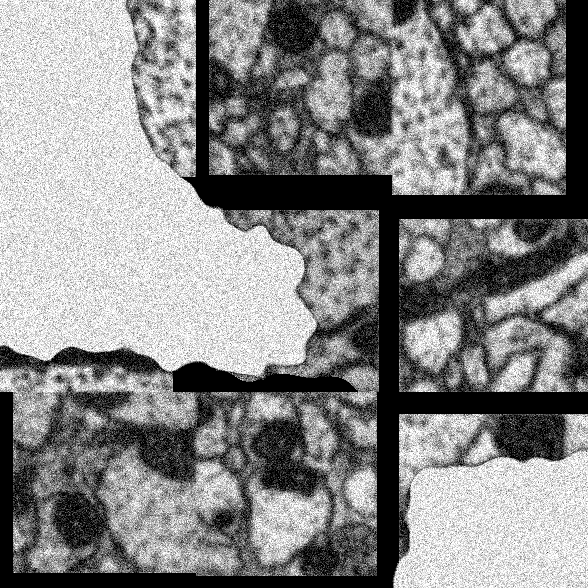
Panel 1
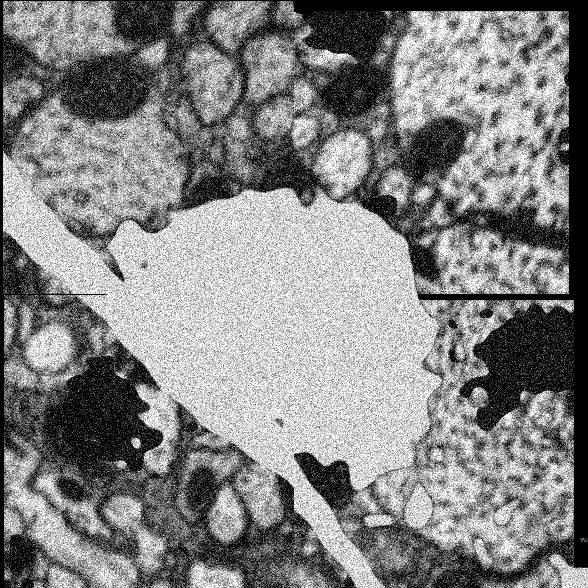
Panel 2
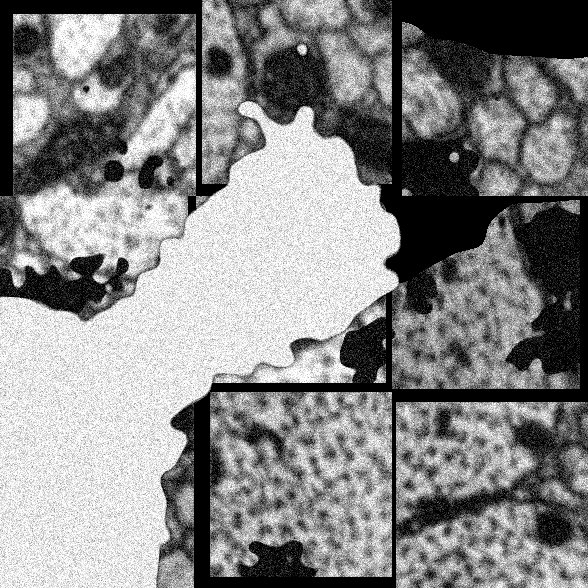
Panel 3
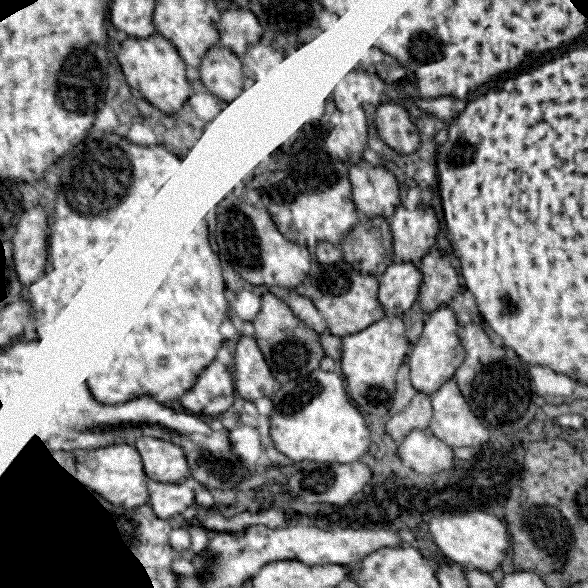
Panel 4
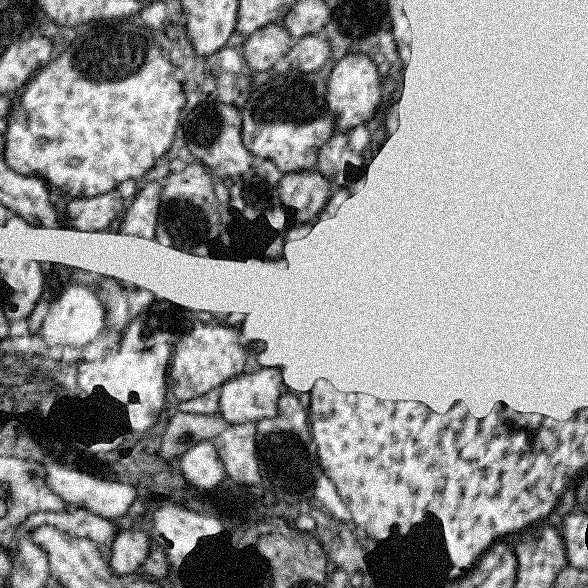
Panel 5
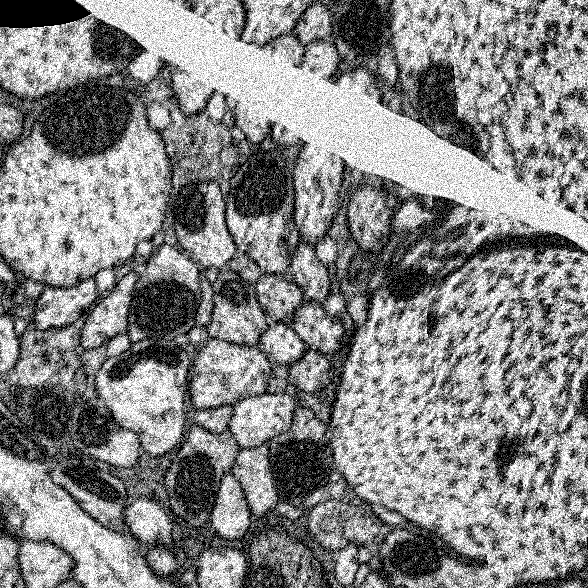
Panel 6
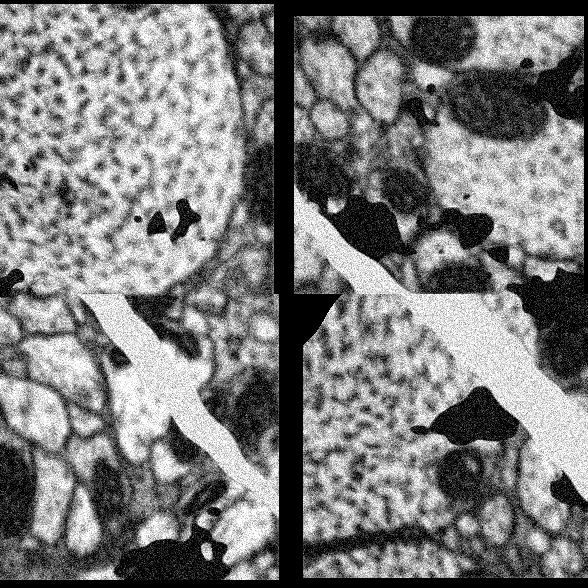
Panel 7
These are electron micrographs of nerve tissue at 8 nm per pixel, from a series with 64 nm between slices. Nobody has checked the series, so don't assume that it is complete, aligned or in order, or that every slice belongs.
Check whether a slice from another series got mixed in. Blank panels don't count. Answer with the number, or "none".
none

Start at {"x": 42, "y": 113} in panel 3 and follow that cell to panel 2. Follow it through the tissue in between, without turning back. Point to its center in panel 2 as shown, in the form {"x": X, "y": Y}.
{"x": 226, "y": 519}

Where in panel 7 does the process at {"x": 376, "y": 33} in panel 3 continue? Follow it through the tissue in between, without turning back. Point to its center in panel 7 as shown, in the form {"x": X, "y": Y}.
{"x": 109, "y": 486}

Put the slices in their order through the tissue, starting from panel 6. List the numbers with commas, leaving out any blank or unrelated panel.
6, 7, 2, 5, 1, 4, 3

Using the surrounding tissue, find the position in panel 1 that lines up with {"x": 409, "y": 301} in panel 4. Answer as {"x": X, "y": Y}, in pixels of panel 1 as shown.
{"x": 524, "y": 79}

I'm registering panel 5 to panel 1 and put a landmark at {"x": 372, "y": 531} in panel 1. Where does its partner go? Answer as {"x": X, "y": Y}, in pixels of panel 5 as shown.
{"x": 73, "y": 362}

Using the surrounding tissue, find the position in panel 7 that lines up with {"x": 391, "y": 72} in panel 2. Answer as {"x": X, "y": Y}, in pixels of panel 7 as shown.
{"x": 537, "y": 336}

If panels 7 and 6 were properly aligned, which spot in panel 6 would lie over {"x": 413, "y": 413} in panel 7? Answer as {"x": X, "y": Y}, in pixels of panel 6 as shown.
{"x": 495, "y": 60}

